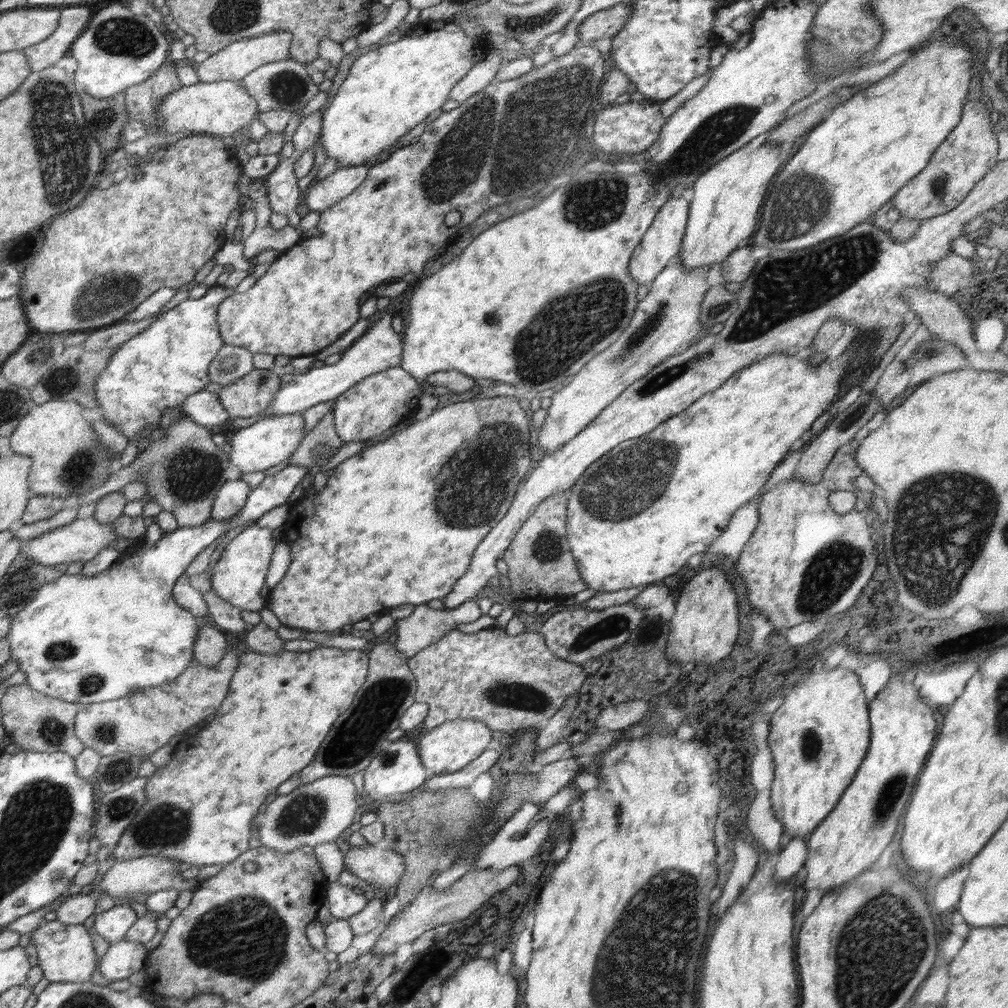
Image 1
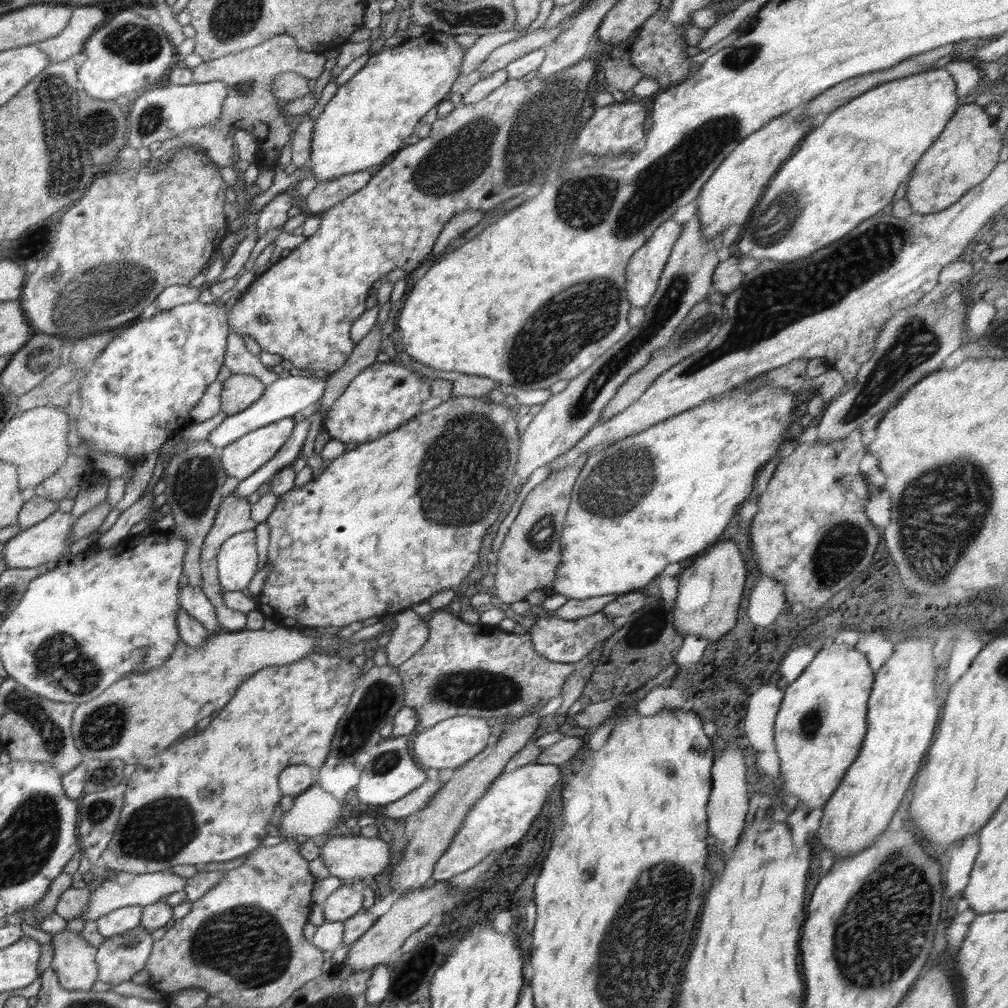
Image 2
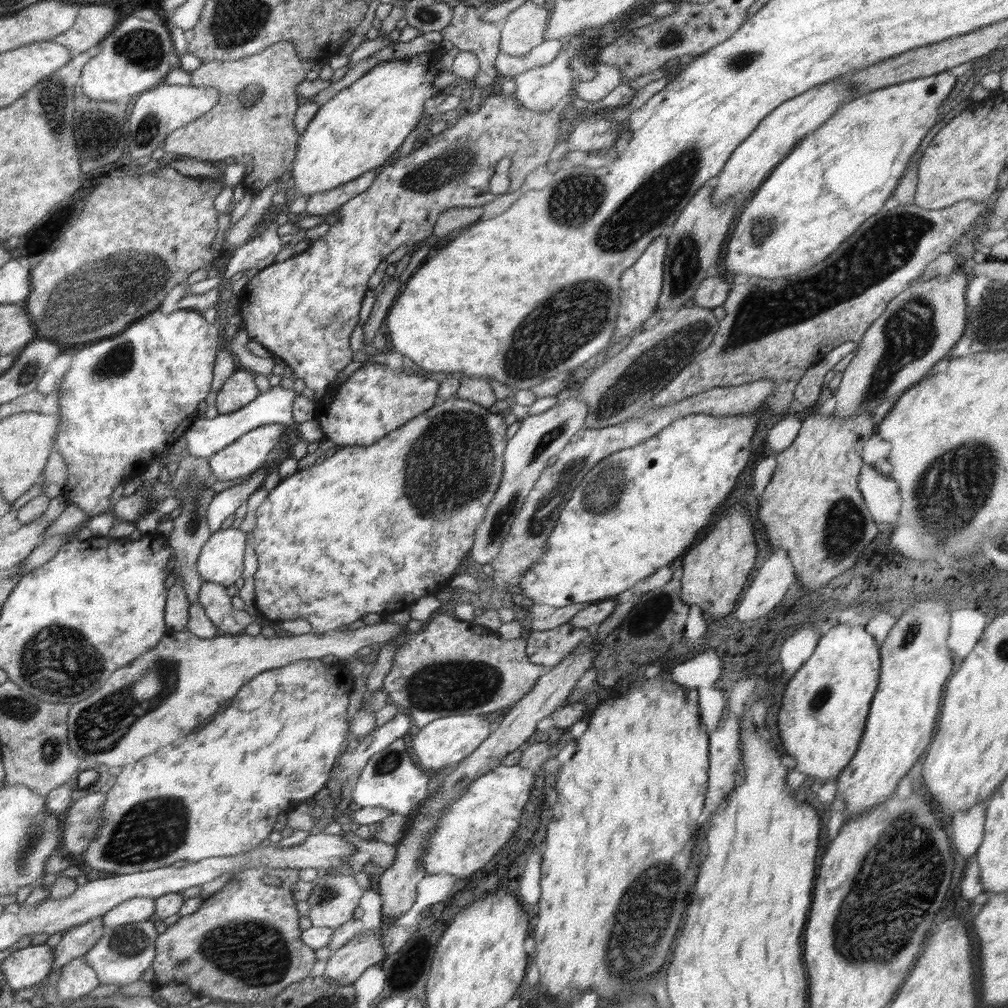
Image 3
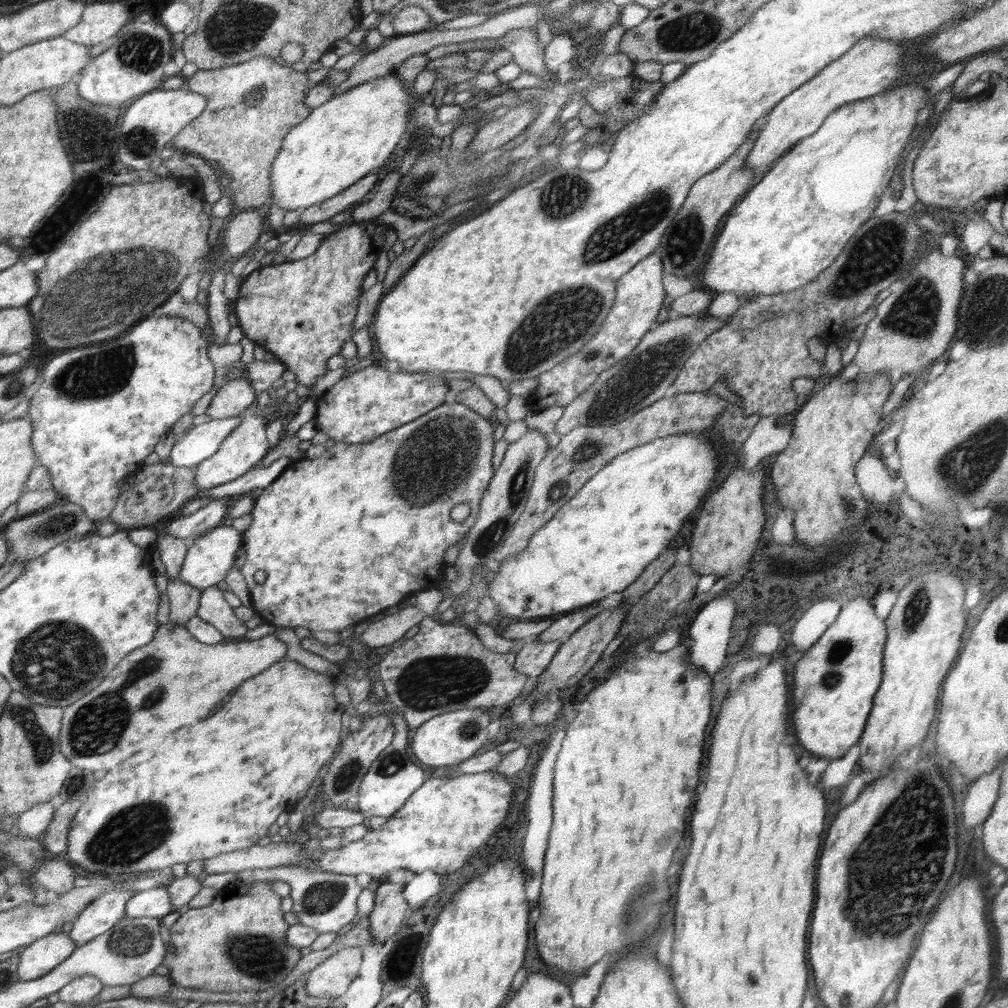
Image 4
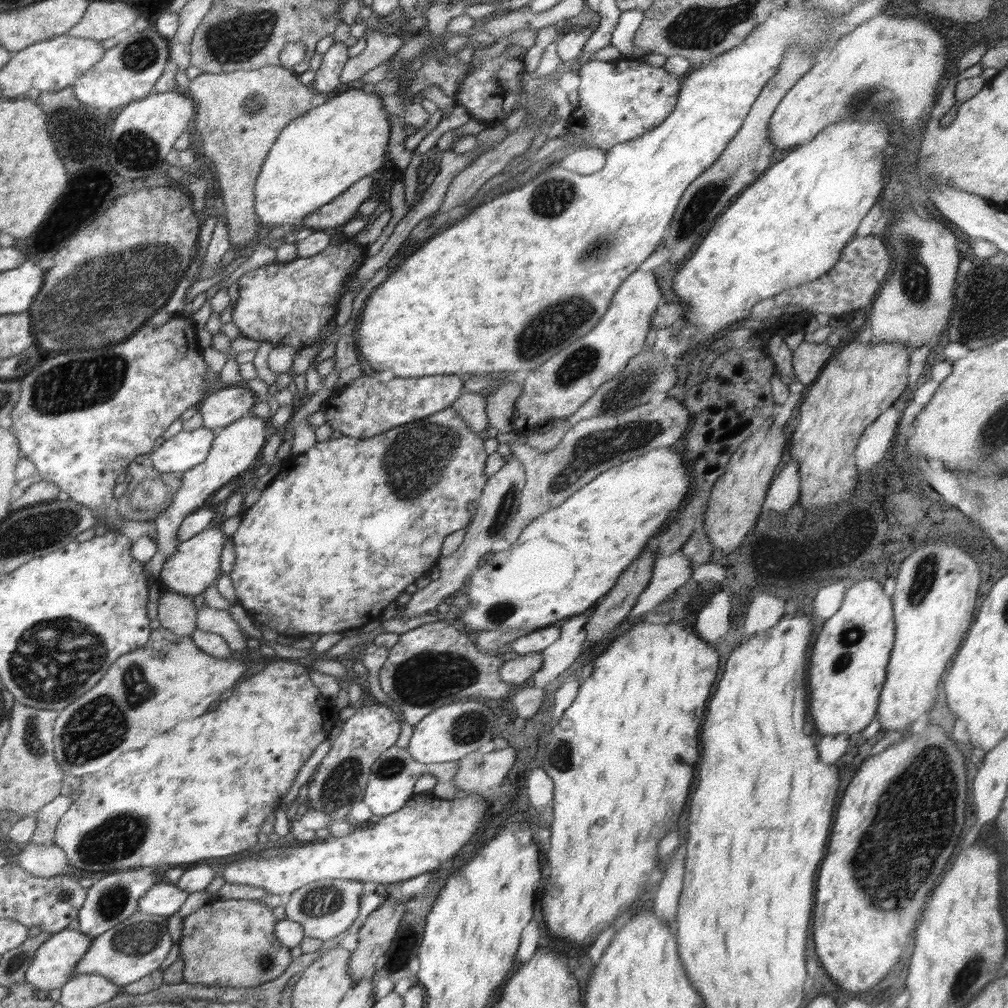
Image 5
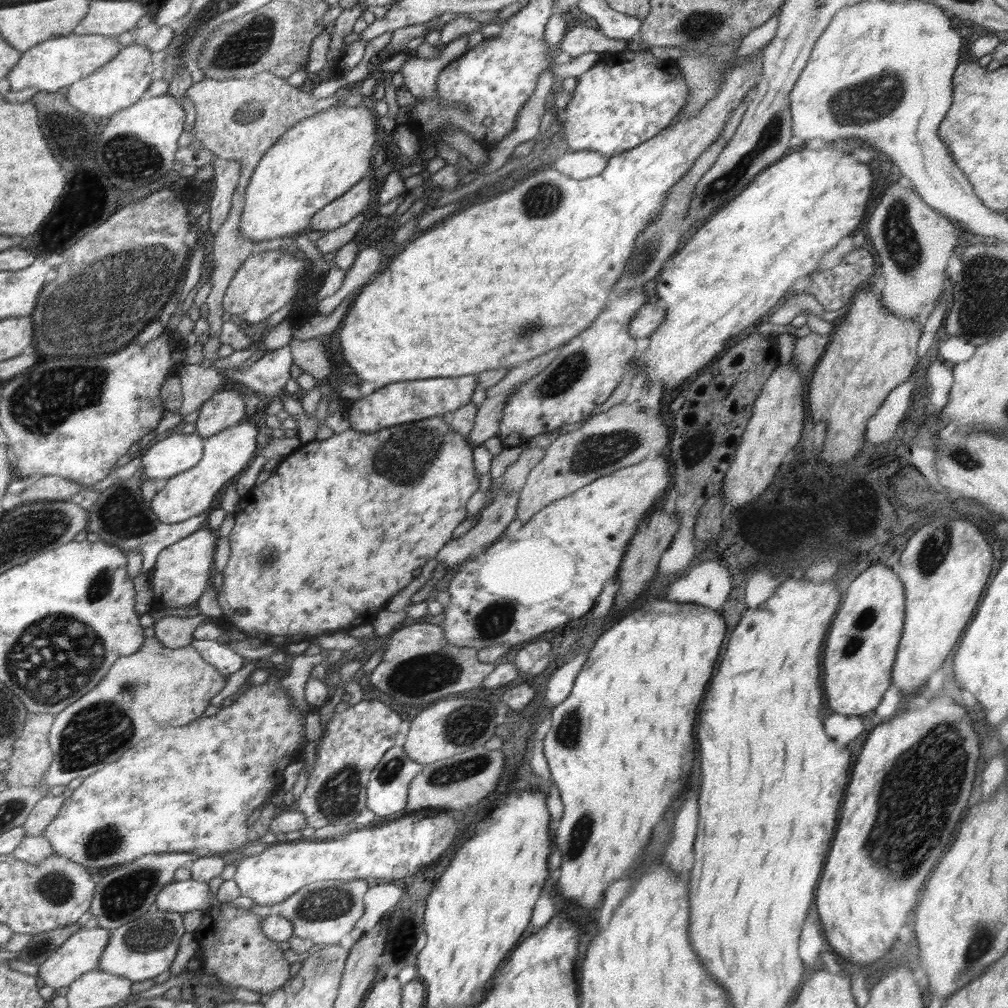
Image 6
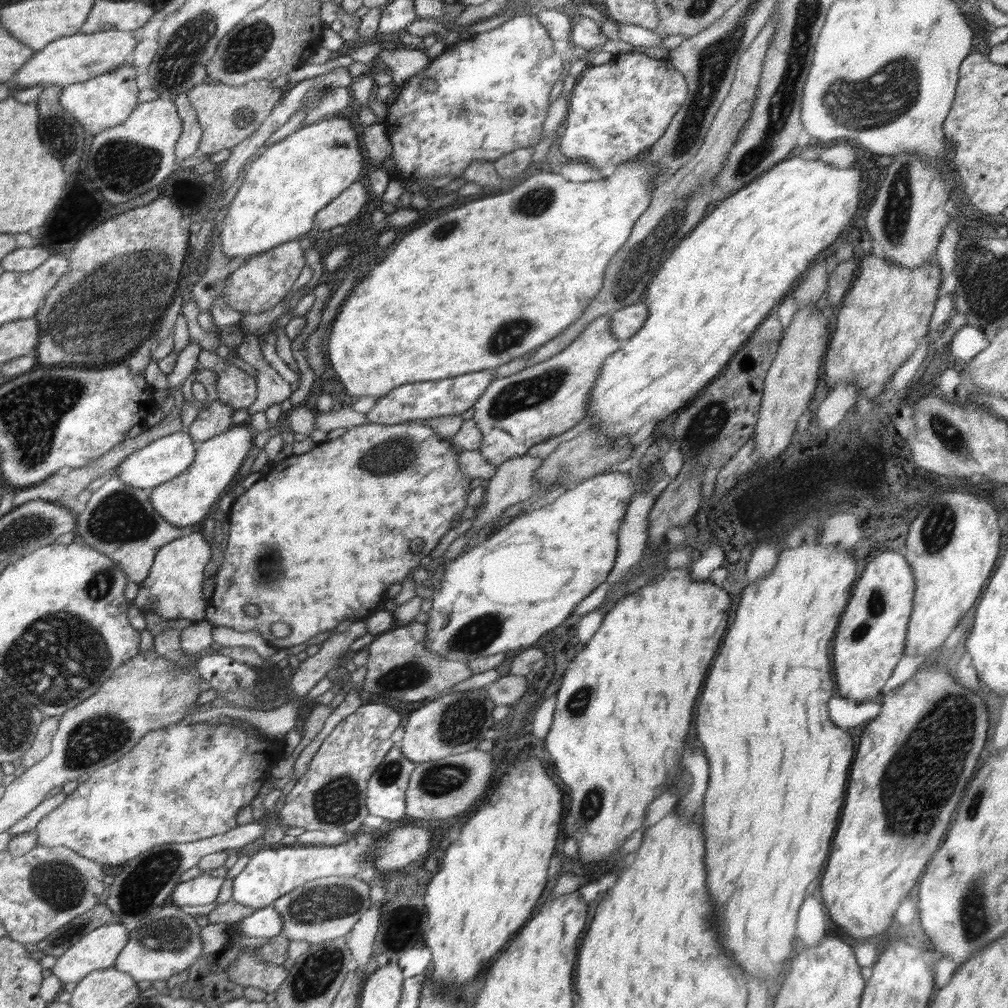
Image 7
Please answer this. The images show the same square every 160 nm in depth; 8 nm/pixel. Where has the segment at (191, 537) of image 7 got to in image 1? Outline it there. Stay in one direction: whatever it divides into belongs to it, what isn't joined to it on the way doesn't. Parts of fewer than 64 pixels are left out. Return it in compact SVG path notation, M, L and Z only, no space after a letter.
M255 524L240 532L228 542L220 560L214 564L214 568L210 569L212 591L241 611L262 611L264 602L256 598L260 596L260 590L264 588L264 580L266 580L274 546L276 546L276 540L272 536L272 528L261 528Z

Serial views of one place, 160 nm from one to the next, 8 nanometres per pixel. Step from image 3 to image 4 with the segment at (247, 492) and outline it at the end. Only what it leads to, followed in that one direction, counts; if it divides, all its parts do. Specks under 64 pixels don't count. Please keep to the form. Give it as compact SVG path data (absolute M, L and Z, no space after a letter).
M222 497L210 501L206 506L186 517L176 518L161 528L165 534L180 539L196 537L204 531L210 531L214 527L223 524L228 512L228 498Z

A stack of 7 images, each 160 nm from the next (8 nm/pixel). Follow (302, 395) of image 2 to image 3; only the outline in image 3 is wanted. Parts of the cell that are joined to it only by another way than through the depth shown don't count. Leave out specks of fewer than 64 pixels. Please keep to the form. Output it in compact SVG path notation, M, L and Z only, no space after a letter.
M277 385L270 387L266 392L259 393L259 397L255 398L250 405L246 405L234 413L219 414L214 419L206 419L204 416L195 419L185 432L190 456L211 457L219 450L226 449L228 445L231 445L243 434L251 432L252 429L259 428L262 425L276 423L288 425L293 430L292 404L294 404L298 394L295 389L284 389L282 385Z

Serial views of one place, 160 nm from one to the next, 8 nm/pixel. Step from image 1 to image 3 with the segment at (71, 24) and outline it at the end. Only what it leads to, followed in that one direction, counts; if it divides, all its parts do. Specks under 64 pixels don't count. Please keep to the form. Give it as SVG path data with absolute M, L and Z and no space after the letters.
M90 3L82 6L84 8L80 8L75 24L51 40L68 47L72 56L95 48L115 29L120 20L118 11L109 4Z

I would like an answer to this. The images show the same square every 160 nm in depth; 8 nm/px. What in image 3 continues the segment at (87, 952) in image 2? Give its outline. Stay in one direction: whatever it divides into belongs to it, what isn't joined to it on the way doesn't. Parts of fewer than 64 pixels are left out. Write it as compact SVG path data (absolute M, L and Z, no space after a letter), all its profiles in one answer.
M78 957L61 967L55 987L60 1001L68 1001L92 992L100 984L92 966L84 957Z

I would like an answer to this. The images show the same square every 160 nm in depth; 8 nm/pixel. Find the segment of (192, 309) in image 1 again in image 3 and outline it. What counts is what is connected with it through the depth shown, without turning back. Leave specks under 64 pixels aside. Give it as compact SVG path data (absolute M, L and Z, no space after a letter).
M177 309L170 314L164 314L161 311L148 314L146 318L141 318L135 322L134 326L126 329L124 334L120 334L120 338L108 338L104 342L95 342L80 350L78 354L72 356L72 363L65 372L61 384L56 384L57 399L59 401L60 425L57 428L57 436L55 437L55 446L57 451L64 457L64 462L68 467L68 479L63 488L62 495L72 505L78 505L83 511L86 511L90 517L95 517L108 510L108 500L112 490L120 484L120 478L132 478L143 473L147 467L160 458L166 448L184 435L191 424L196 419L198 412L198 404L208 396L210 390L210 382L212 382L212 368L216 362L216 350L218 350L218 326L216 324L208 324L204 320L202 314L192 312L192 310Z

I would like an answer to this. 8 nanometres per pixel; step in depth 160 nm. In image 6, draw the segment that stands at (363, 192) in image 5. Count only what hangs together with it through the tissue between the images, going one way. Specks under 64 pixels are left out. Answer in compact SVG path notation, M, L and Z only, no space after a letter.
M364 178L342 197L332 201L331 205L324 206L312 218L312 230L331 231L353 220L369 204L370 184L370 178Z

